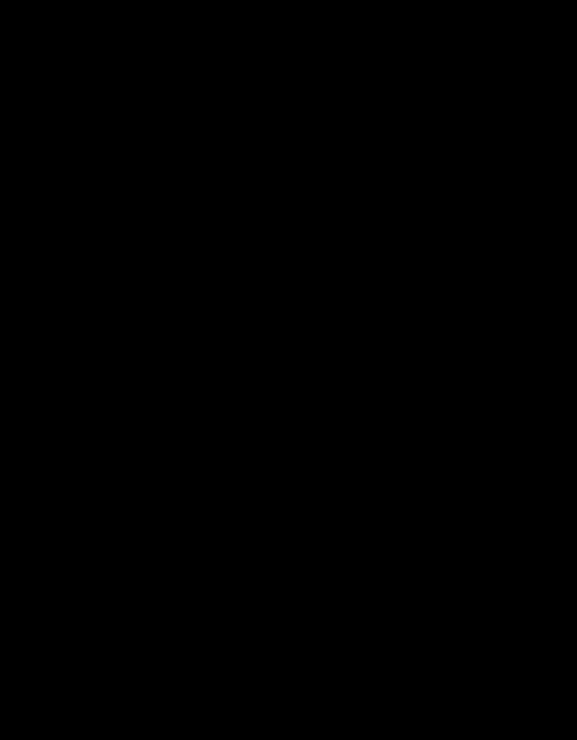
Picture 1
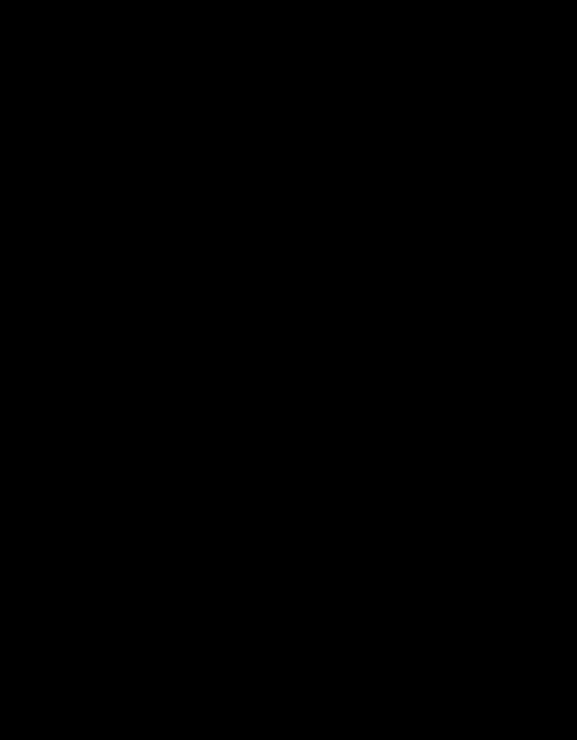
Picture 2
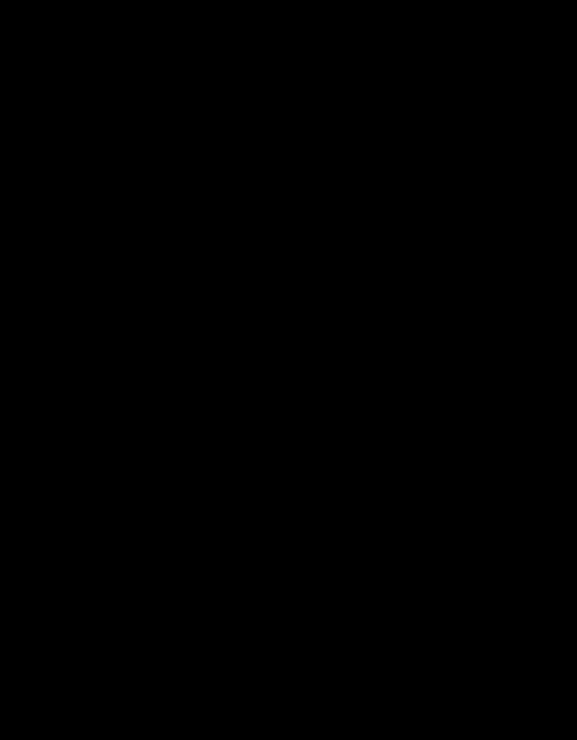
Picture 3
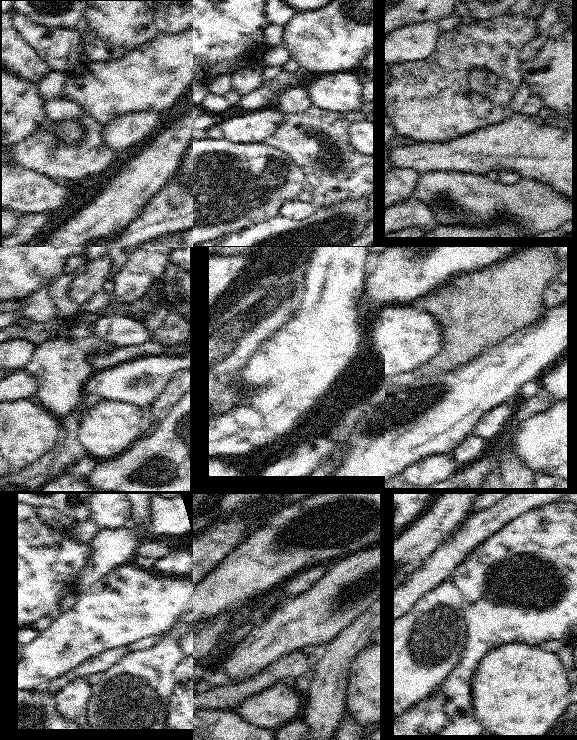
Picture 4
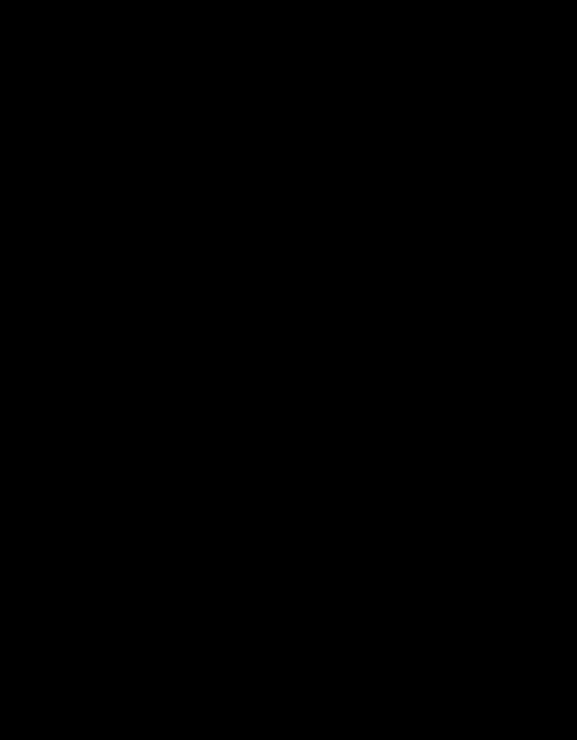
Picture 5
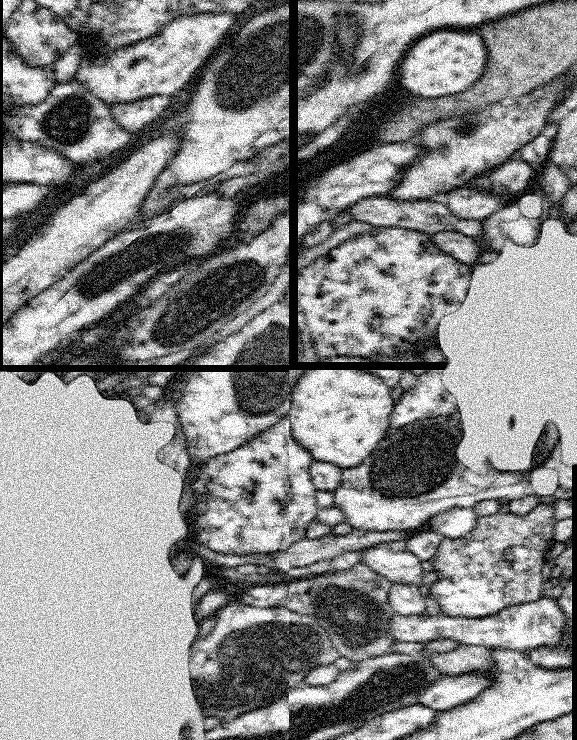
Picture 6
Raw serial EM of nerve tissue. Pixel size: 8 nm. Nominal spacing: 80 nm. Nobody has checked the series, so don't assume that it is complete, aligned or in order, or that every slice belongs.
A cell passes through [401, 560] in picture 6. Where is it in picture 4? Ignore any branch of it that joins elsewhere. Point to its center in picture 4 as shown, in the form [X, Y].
[340, 92]

